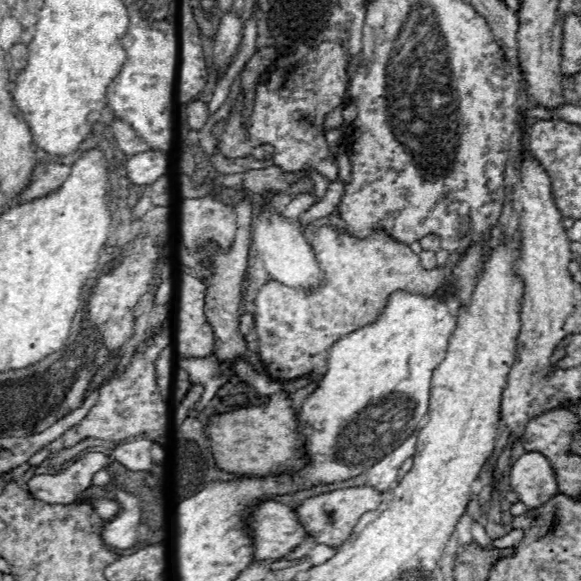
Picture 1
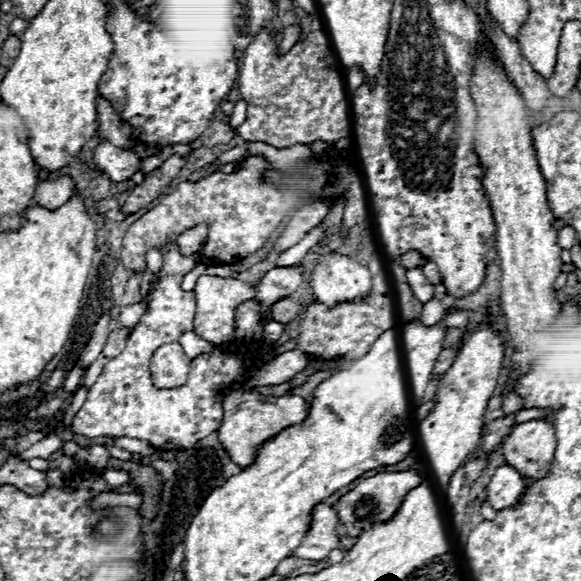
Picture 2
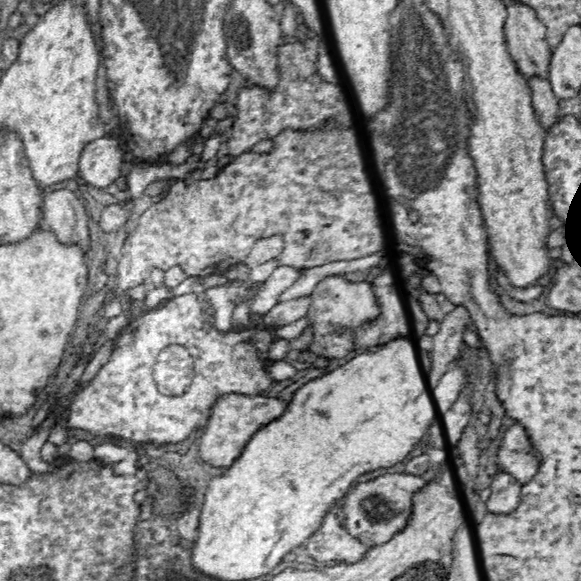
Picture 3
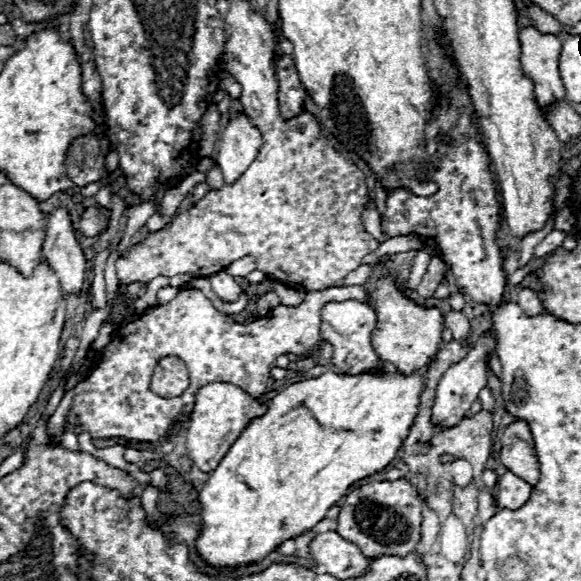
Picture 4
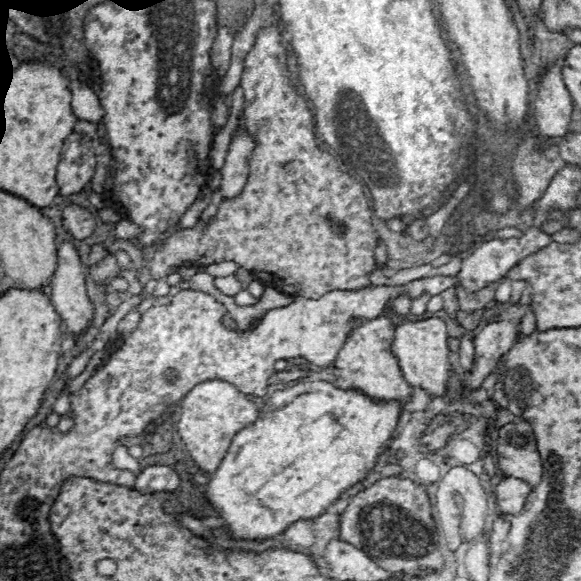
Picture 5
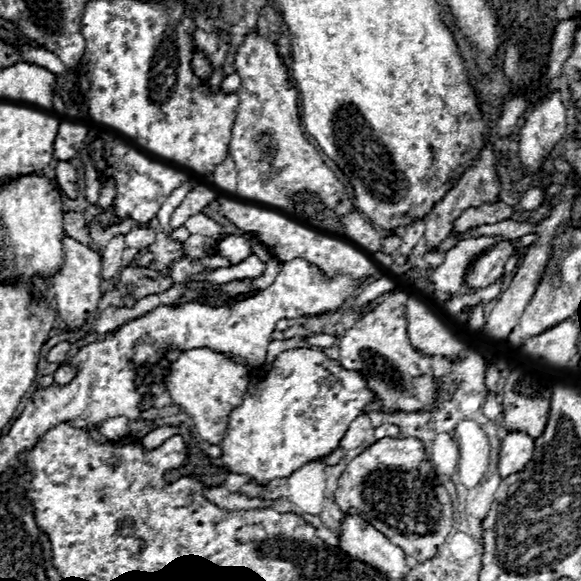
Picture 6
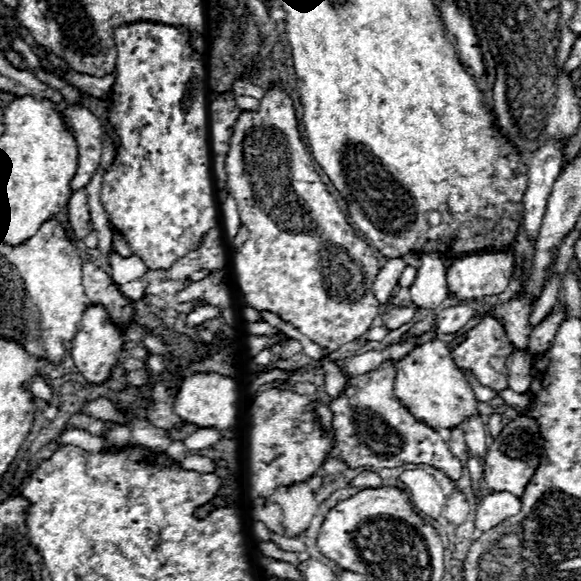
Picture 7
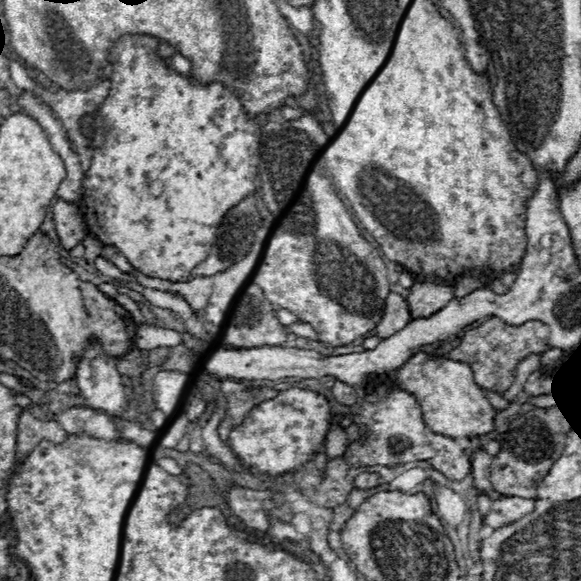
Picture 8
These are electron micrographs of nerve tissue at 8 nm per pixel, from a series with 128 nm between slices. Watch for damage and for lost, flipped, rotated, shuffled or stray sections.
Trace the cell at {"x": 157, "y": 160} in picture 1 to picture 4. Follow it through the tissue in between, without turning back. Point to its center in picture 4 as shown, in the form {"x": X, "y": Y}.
{"x": 83, "y": 163}

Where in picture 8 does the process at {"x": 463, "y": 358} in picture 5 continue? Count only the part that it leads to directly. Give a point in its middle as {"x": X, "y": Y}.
{"x": 481, "y": 463}

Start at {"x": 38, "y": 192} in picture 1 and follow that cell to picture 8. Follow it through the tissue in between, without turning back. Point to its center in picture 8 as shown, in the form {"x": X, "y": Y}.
{"x": 99, "y": 379}

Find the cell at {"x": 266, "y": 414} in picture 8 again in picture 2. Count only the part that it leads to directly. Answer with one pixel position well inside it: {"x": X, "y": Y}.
{"x": 366, "y": 417}

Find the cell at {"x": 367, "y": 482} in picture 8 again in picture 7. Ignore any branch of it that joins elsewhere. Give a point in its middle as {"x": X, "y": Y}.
{"x": 366, "y": 480}

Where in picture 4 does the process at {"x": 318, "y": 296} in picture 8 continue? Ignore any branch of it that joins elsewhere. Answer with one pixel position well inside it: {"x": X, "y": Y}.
{"x": 298, "y": 210}

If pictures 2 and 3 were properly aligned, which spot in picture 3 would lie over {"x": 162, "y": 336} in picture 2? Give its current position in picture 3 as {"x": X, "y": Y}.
{"x": 160, "y": 337}

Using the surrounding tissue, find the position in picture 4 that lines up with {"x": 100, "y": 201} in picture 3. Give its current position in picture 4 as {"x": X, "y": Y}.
{"x": 92, "y": 204}

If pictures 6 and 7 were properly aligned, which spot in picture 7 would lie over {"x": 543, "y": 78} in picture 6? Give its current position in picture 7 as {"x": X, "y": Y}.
{"x": 544, "y": 94}

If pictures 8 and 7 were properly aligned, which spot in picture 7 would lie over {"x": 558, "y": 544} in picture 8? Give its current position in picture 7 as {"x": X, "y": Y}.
{"x": 550, "y": 548}

